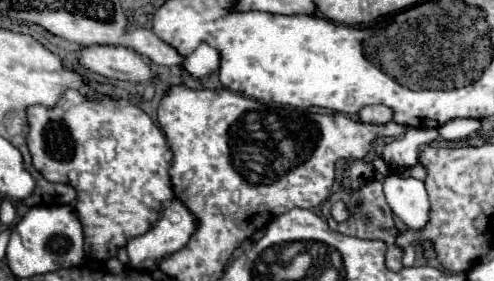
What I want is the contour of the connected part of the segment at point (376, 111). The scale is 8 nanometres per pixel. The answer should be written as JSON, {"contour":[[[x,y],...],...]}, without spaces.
{"contour":[[[366,106],[360,110],[360,120],[366,124],[388,124],[394,118],[394,110],[390,110],[388,106]]]}

